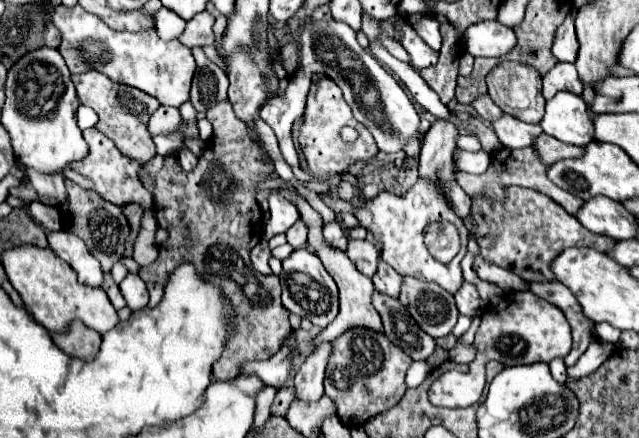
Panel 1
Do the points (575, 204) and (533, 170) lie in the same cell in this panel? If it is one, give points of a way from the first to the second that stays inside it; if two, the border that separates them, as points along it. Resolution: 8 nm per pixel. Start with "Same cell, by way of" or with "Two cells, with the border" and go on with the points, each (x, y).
Same cell, by way of (564, 197)

